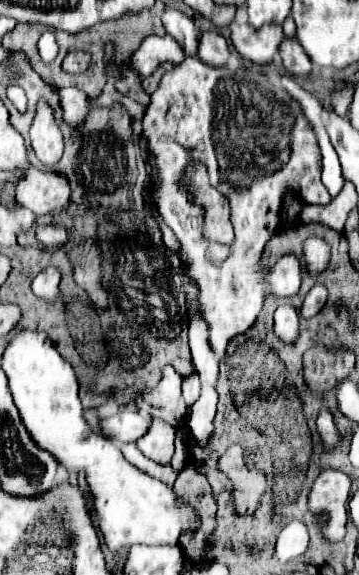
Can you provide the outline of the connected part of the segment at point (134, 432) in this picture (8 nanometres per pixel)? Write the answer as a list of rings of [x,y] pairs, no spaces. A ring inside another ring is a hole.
[[[121,411],[113,417],[101,419],[101,433],[115,443],[137,441],[149,429],[149,417],[137,411]]]

